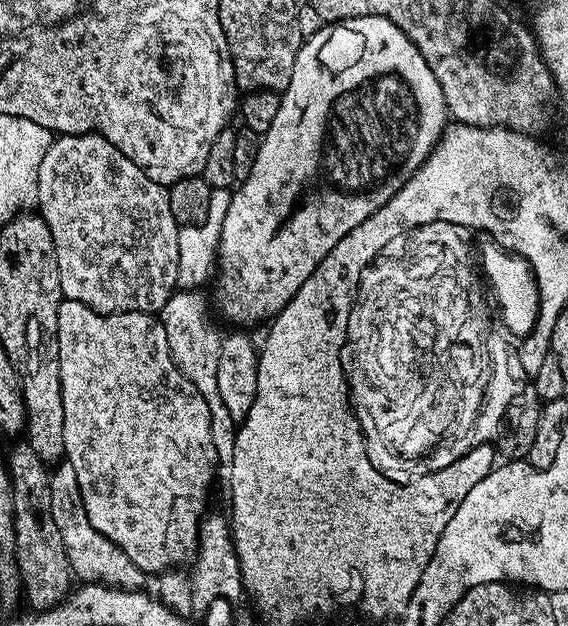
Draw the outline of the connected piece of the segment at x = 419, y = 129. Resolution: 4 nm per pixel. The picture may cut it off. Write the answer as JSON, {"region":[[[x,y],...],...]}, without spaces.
{"region":[[[361,16],[360,18],[348,18],[344,22],[336,22],[319,27],[319,32],[314,32],[302,41],[302,48],[296,54],[296,66],[292,66],[292,82],[288,82],[285,92],[281,93],[282,101],[280,110],[276,110],[276,119],[272,126],[261,137],[256,154],[256,162],[252,166],[252,174],[248,174],[246,180],[237,185],[231,198],[227,213],[224,214],[223,228],[220,230],[218,255],[216,261],[218,278],[218,308],[226,320],[239,320],[242,326],[261,325],[263,322],[273,321],[292,302],[292,298],[308,282],[314,269],[320,266],[320,262],[330,253],[332,246],[340,242],[360,222],[367,220],[380,206],[384,206],[389,200],[393,200],[396,193],[406,184],[411,174],[421,166],[430,156],[430,151],[441,138],[448,124],[446,99],[440,90],[440,82],[436,82],[436,74],[424,62],[424,54],[416,50],[416,46],[395,24],[388,22],[383,16]]]}

